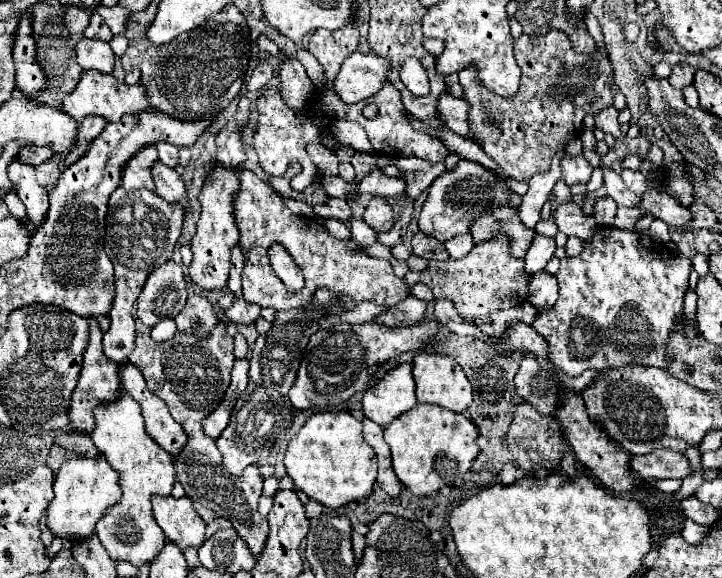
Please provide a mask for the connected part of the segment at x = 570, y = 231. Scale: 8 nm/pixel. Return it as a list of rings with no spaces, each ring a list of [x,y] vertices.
[[[561,204],[561,206],[557,206],[553,216],[555,216],[555,224],[557,224],[559,232],[563,232],[567,236],[577,236],[581,240],[589,240],[595,232],[593,216],[583,216],[581,208],[577,204]]]

